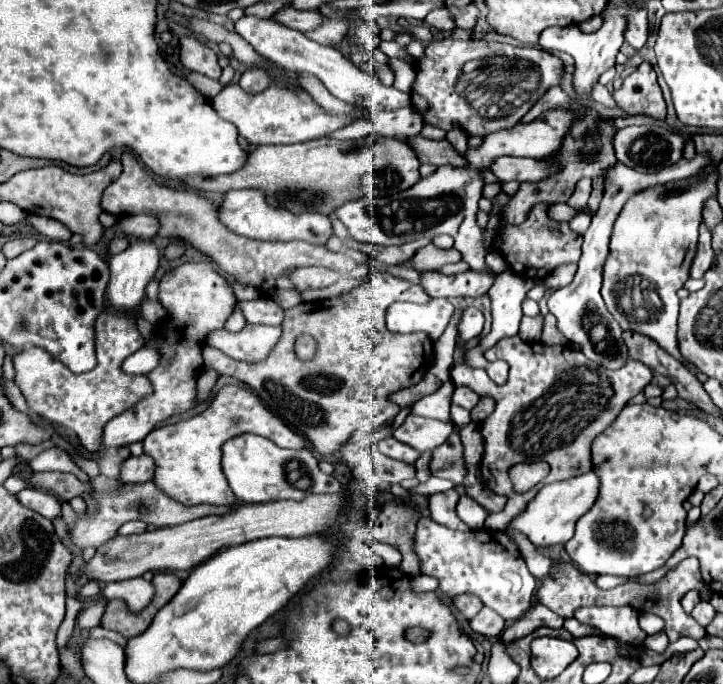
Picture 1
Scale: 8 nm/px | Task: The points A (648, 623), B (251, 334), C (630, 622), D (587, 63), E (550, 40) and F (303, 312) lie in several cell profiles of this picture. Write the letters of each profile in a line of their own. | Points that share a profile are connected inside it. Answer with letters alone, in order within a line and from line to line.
A
B
C
D E
F

